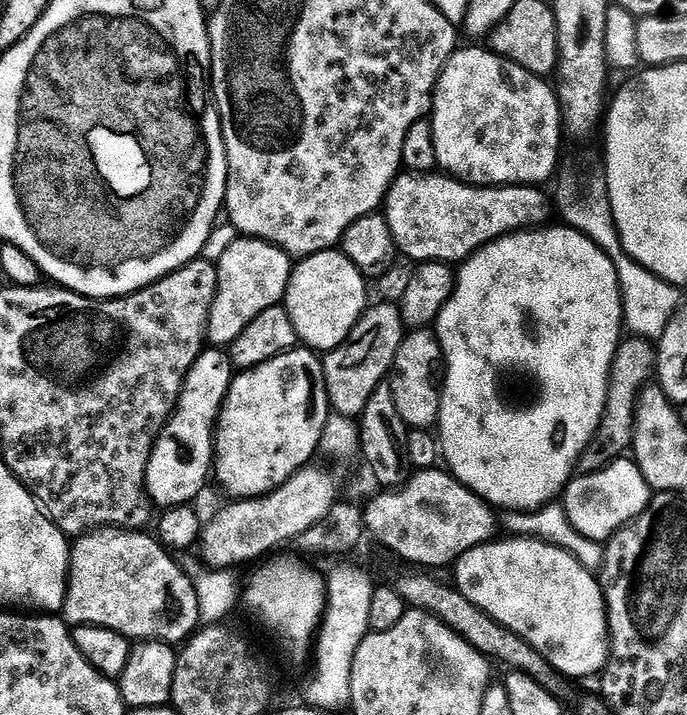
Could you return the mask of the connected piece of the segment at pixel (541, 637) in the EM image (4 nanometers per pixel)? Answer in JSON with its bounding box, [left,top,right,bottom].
[454,539,610,677]

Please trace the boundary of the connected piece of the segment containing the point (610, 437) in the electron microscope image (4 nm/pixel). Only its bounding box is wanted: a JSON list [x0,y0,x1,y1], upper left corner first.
[575,334,658,475]

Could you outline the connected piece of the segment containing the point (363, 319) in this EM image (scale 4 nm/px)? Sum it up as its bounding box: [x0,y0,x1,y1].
[323,302,406,418]

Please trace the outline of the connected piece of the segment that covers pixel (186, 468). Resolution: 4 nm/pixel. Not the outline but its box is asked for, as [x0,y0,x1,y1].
[144,350,233,510]

